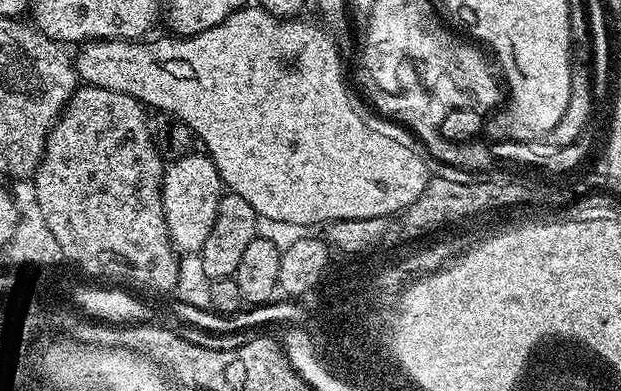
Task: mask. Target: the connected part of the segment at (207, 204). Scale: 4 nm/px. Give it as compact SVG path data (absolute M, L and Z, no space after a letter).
M191 153L183 159L173 160L165 168L162 177L162 204L168 225L170 240L179 252L201 252L208 233L212 233L212 221L216 221L216 209L224 194L224 184L216 165L205 153Z

